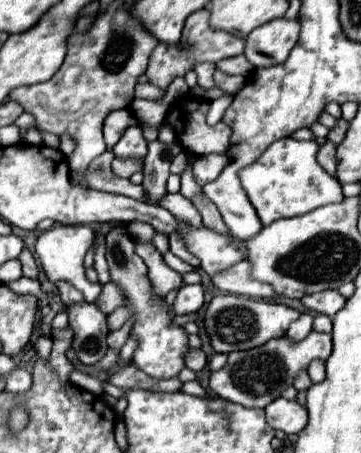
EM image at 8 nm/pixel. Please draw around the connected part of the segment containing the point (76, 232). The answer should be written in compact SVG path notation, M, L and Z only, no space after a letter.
M57 226L53 230L43 232L37 238L35 250L37 250L37 256L41 260L41 266L43 266L45 274L47 274L47 278L53 284L69 282L85 296L87 302L95 302L99 292L101 292L101 286L99 284L91 284L85 278L85 268L83 268L83 258L89 252L91 246L93 246L93 230L89 226Z

